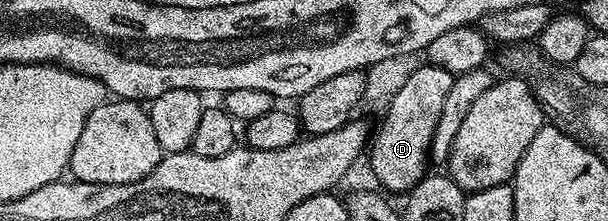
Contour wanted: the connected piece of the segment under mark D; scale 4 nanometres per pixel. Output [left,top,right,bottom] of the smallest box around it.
[367,63,454,193]

